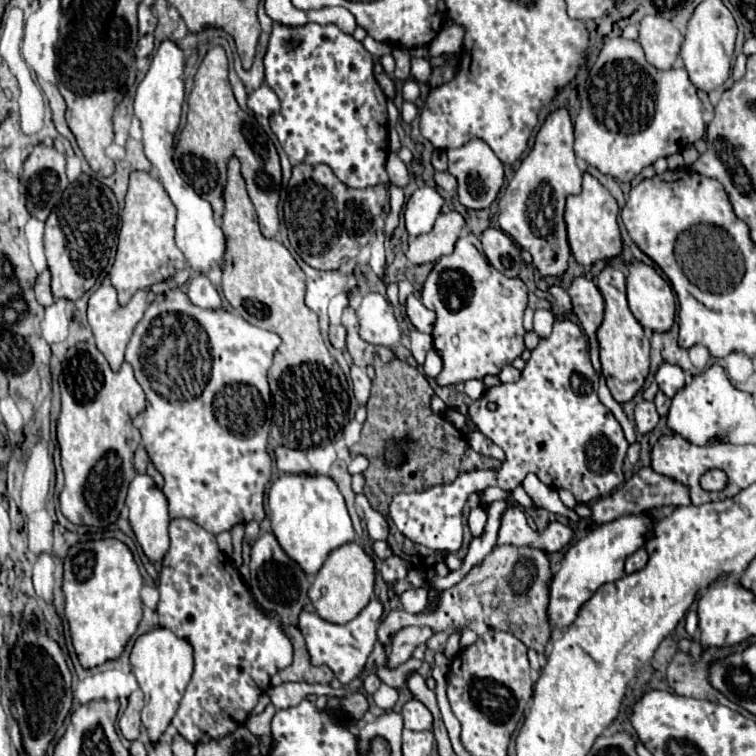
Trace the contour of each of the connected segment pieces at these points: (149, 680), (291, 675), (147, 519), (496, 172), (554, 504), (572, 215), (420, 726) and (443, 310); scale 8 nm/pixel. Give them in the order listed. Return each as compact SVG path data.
M156 629L156 631L150 631L138 637L138 641L134 643L132 655L130 655L130 665L144 693L142 725L146 727L146 745L152 745L160 741L174 713L180 707L180 699L192 677L192 665L194 665L192 647L188 645L188 641L172 635L172 631Z
M288 625L284 627L288 639L294 645L294 661L290 667L278 671L272 677L272 685L282 685L286 681L306 681L306 683L330 683L332 681L332 671L328 667L312 667L308 659L308 651L304 647L304 637L298 627Z
M136 475L128 487L126 505L128 505L128 521L132 525L136 541L142 547L144 555L152 563L162 561L162 557L166 555L168 545L170 545L170 539L168 539L170 517L168 517L168 501L164 499L164 493L154 485L154 481L148 475Z
M474 139L458 149L448 151L448 171L458 179L458 199L464 207L480 211L488 209L494 199L498 197L502 185L504 185L504 167L498 161L498 157L492 153L492 149L480 141Z
M528 473L528 475L524 477L522 487L526 489L526 493L530 495L530 499L534 501L536 507L542 507L542 509L548 509L548 511L552 511L552 513L564 515L564 517L568 517L568 519L574 521L574 523L580 521L580 517L560 501L558 493L556 493L552 487L544 485L534 473Z
M588 173L584 175L584 185L582 185L580 195L568 197L564 219L566 219L566 227L568 227L568 243L572 247L572 255L576 257L576 261L580 265L590 267L600 259L612 259L622 253L616 199L592 175L588 175Z
M410 699L402 707L404 727L410 731L432 731L432 713L416 699Z
M472 233L460 237L456 241L454 251L436 261L430 275L426 277L420 301L424 303L424 307L436 313L436 323L432 333L434 351L440 355L444 363L442 373L436 377L438 385L462 385L470 379L482 381L486 375L498 375L502 367L510 365L526 349L524 347L526 331L522 327L522 317L528 305L528 287L518 277L508 279L506 275L496 271L480 251L480 239L474 237Z

